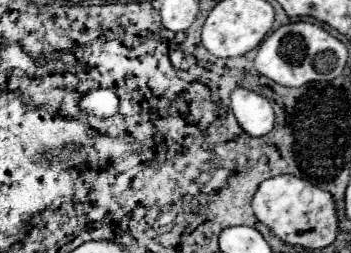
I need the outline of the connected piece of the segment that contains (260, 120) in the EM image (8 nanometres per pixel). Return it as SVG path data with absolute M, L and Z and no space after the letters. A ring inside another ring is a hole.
M236 88L232 92L232 112L246 134L266 136L274 128L274 110L266 98L256 92Z

